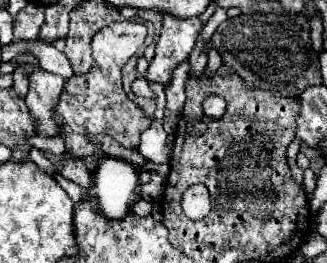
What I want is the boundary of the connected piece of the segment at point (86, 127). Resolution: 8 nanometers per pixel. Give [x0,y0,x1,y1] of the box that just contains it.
[56,23,150,157]

